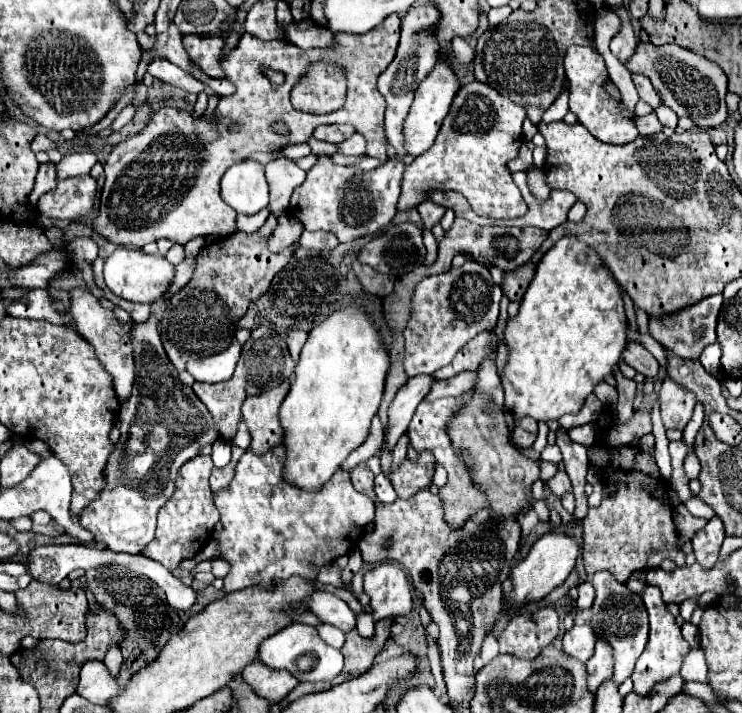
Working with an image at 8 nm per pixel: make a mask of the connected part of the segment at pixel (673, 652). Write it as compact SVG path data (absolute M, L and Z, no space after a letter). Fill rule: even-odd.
M647 585L643 595L641 595L647 611L649 611L649 623L651 623L651 631L649 631L649 643L645 647L642 655L639 657L635 665L635 671L631 675L633 679L633 691L639 695L645 695L647 691L651 691L651 687L659 681L665 681L673 675L679 675L681 665L685 655L691 651L689 643L683 639L681 629L677 625L677 621L673 619L673 615L665 609L665 603L661 599L661 591L653 585Z

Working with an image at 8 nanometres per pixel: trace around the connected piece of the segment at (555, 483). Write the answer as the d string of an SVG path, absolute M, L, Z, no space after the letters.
M557 471L557 475L555 475L553 479L549 479L547 483L549 483L551 491L553 491L557 497L561 497L563 493L567 493L567 491L571 489L571 481L569 481L569 477L567 477L565 471Z

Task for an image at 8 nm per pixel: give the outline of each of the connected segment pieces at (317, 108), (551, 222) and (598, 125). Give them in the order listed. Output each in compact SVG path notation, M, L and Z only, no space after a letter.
M311 63L291 91L291 103L303 113L331 113L345 105L347 79L341 65Z
M519 171L519 173L513 173L513 181L515 185L519 187L523 199L527 201L527 217L523 219L515 219L507 225L515 225L515 227L539 227L539 229L545 229L545 231L551 231L555 227L559 227L561 223L567 221L567 213L569 213L569 207L573 207L573 203L577 201L577 197L571 193L571 191L551 191L549 199L541 201L541 199L533 199L533 193L529 191L527 187L527 181L525 181L525 173Z
M571 45L567 49L567 55L565 55L565 73L567 73L567 79L569 79L569 97L571 97L569 109L577 115L579 123L585 125L599 141L611 143L611 145L625 145L625 143L631 143L639 135L635 123L621 117L621 113L617 109L619 103L613 101L601 89L603 81L609 75L607 75L603 57L595 49L591 49L587 45Z

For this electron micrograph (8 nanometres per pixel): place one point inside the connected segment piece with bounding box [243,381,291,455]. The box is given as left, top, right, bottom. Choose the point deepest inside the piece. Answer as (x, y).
(261, 412)

